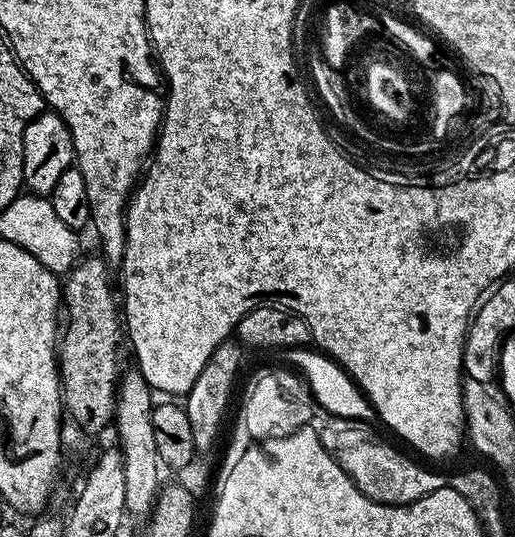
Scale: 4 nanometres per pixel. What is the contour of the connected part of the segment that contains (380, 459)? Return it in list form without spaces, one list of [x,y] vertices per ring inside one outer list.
[[[318,413],[312,420],[312,426],[320,437],[320,445],[324,445],[326,452],[341,465],[350,480],[372,501],[403,507],[412,501],[420,501],[420,497],[438,491],[444,485],[444,479],[436,472],[413,463],[408,456],[401,455],[392,444],[373,439],[370,436],[370,427],[365,422]]]

